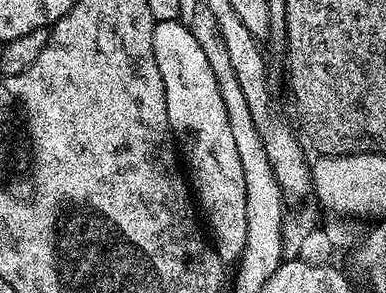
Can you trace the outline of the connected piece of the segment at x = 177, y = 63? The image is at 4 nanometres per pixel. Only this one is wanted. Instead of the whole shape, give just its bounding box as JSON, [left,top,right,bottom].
[153,20,248,263]

